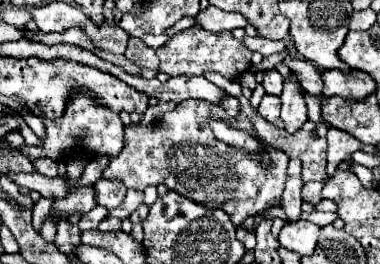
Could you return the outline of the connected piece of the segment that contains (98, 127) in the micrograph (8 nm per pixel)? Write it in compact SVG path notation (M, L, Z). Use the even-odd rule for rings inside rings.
M76 92L66 108L64 114L58 120L50 120L50 118L42 118L46 134L40 140L40 146L22 146L18 148L18 152L22 152L24 156L28 156L30 160L36 158L52 158L56 162L60 160L70 160L70 158L86 158L92 160L94 156L100 154L108 154L108 156L118 156L122 152L124 146L124 126L118 118L118 114L114 114L110 108L104 108L104 104L96 102L90 94L82 94Z

